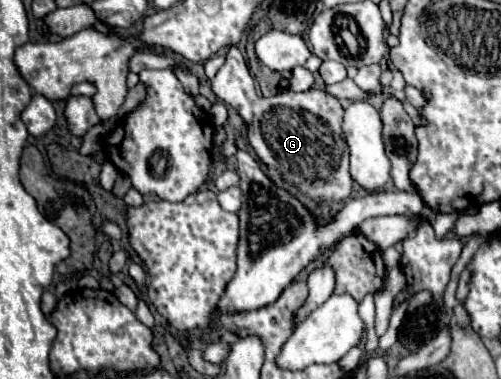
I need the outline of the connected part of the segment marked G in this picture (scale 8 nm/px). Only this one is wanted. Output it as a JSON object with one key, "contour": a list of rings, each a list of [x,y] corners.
{"contour":[[[237,47],[229,49],[227,61],[211,80],[211,88],[223,103],[237,109],[243,117],[249,129],[249,143],[269,171],[297,187],[317,205],[333,205],[351,195],[353,179],[349,175],[349,149],[341,131],[343,107],[333,95],[321,89],[309,89],[303,93],[281,91],[269,99],[259,97],[247,63]]]}

